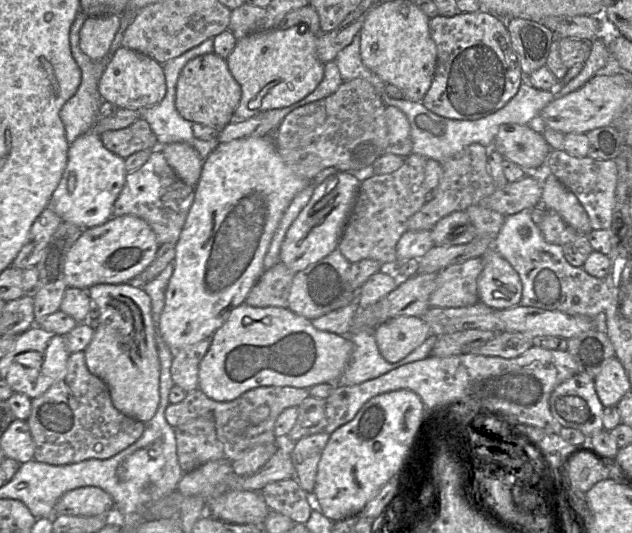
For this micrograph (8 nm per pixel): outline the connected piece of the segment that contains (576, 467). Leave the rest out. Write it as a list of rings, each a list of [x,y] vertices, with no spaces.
[[[587,452],[571,456],[561,475],[567,473],[571,487],[578,492],[586,493],[601,480],[614,480],[615,471],[603,466],[595,457]]]

